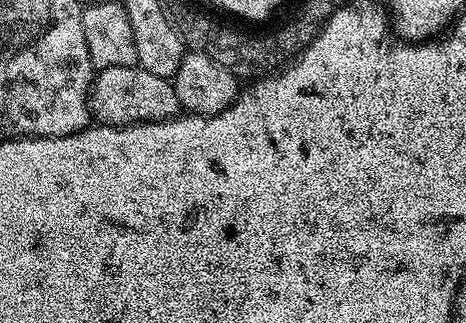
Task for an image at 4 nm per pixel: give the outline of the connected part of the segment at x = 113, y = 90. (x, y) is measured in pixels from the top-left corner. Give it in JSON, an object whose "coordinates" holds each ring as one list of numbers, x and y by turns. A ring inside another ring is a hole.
{"coordinates":[[134,65,99,71,88,91,88,109,91,117,101,126,134,126,138,122,163,122,165,118,175,118,182,107,169,79,154,76,154,72,146,72,139,65]]}

